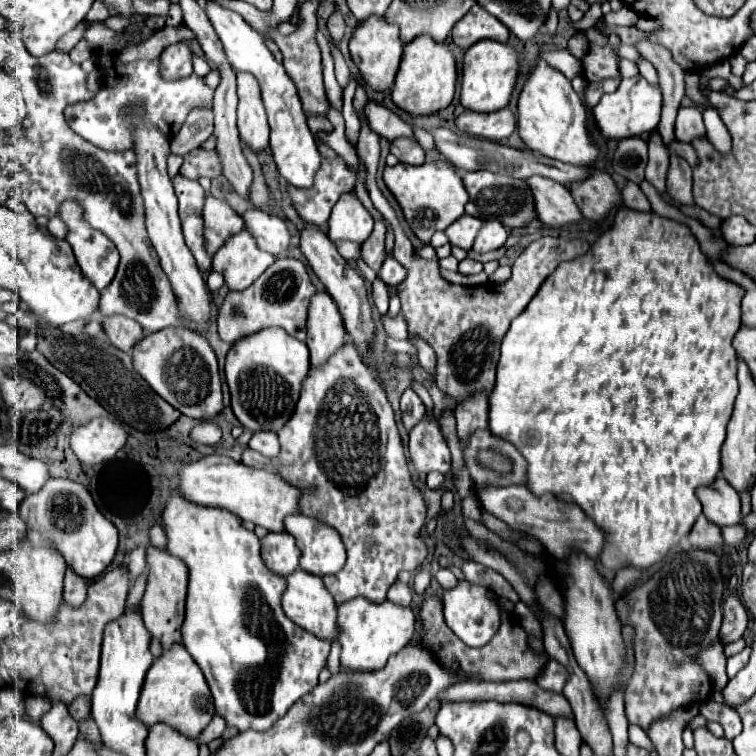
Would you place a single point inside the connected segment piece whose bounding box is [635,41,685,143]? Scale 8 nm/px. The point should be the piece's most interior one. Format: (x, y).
(670, 74)

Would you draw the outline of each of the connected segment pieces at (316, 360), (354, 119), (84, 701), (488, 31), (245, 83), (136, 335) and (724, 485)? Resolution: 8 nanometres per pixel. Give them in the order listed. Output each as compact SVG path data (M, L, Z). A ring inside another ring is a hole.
M317 291L311 297L309 319L307 319L307 347L311 351L311 365L319 367L337 353L345 343L345 325L335 301Z
M351 75L349 87L343 91L343 109L342 115L345 120L345 132L349 142L355 146L358 142L360 132L360 121L354 111L353 97L355 93L355 83L357 79Z
M77 697L75 703L69 705L69 713L75 721L81 721L89 715L89 699L87 697Z
M475 5L459 25L453 29L453 43L459 45L461 49L469 49L473 43L481 39L493 39L507 43L509 39L509 29L491 13L487 13L483 7Z
M237 73L237 127L241 141L257 155L269 145L269 123L261 103L259 83L251 73Z
M107 317L103 319L103 329L109 341L125 353L131 353L135 343L139 343L145 337L143 329L139 329L139 325L127 317Z
M719 475L711 485L699 487L697 497L703 505L705 517L719 525L737 525L741 521L741 501L737 491Z

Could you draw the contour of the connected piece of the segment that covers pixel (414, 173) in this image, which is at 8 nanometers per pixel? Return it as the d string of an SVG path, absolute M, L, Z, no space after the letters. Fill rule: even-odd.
M425 161L423 165L405 165L399 163L395 167L385 167L383 179L391 193L397 197L403 207L405 219L411 231L421 239L421 243L429 243L435 231L445 231L451 223L455 223L463 213L469 201L467 189L463 185L461 171L449 161Z

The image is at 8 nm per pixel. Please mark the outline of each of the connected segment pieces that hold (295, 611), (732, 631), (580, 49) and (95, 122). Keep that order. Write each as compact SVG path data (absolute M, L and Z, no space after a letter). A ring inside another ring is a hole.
M297 569L291 575L287 575L285 579L287 579L287 589L283 591L283 597L281 597L281 605L283 605L285 615L295 625L303 627L305 631L311 631L313 635L317 635L321 639L333 641L333 637L337 635L337 625L335 625L337 623L335 621L335 617L337 617L337 605L335 605L333 597L329 595L329 591L325 589L321 577Z
M727 597L723 607L723 625L719 639L721 643L733 643L743 637L747 629L747 609L737 597Z
M577 33L577 35L573 35L573 37L569 39L567 47L569 47L569 51L571 51L577 59L583 59L583 55L589 53L589 41L587 41L585 33Z
M93 21L87 25L83 39L89 43L91 49L91 61L97 65L97 69L107 75L107 81L101 81L99 93L85 103L77 103L69 113L65 113L65 119L69 127L81 135L91 145L103 149L103 151L123 151L123 149L135 149L135 127L149 125L159 129L167 141L171 141L179 127L183 127L183 121L187 119L187 113L195 107L207 105L211 109L211 101L215 91L205 85L203 77L197 73L191 73L181 79L163 79L159 69L159 59L139 59L133 63L123 63L119 59L119 53L129 45L139 45L145 41L145 35L137 31L113 31L101 21ZM127 103L139 103L143 107L141 115L137 115L133 109L129 109Z

